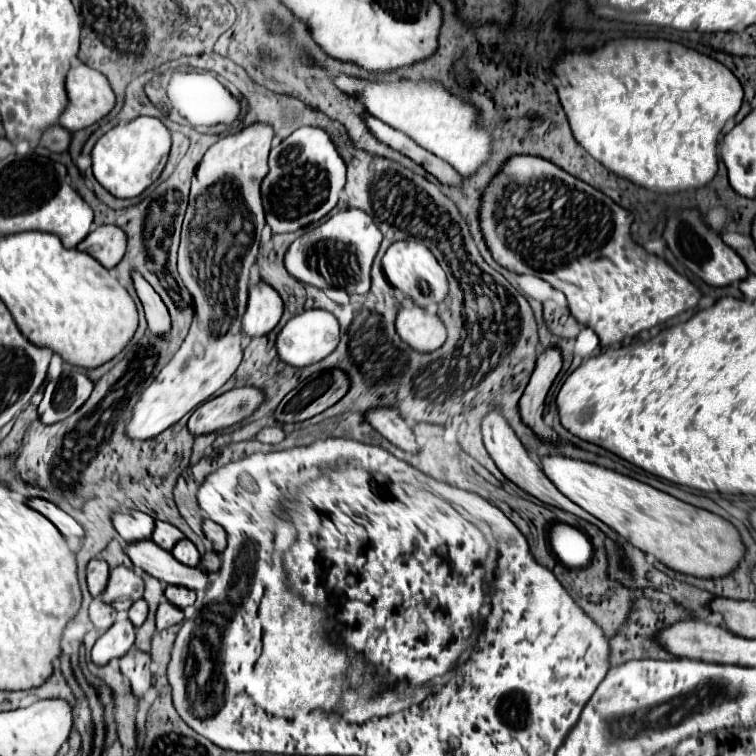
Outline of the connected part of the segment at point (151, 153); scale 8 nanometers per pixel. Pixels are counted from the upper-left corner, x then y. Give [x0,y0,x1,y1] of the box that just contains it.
[91,117,171,199]

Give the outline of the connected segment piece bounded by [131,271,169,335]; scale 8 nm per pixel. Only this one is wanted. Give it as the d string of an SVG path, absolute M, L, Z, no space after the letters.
M131 271L131 279L133 279L135 293L141 299L141 305L143 305L143 311L145 311L145 319L149 323L149 329L153 333L157 333L157 335L165 335L169 331L169 313L165 309L165 303L153 291L153 287L141 277L141 273Z

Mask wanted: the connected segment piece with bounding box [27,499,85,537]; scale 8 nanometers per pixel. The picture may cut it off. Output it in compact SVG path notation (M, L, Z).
M29 499L27 505L31 505L41 515L45 515L61 531L63 537L83 537L85 535L85 529L71 515L67 515L63 509L59 509L51 501L45 501L45 499Z

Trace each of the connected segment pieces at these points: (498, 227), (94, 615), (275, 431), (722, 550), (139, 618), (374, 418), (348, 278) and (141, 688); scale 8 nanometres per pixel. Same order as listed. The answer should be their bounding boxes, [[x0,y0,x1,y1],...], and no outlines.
[[481,157,701,347],[89,597,117,635],[255,427,285,443],[541,455,743,579],[127,599,147,627],[365,407,417,453],[285,209,381,293],[121,653,151,699]]

